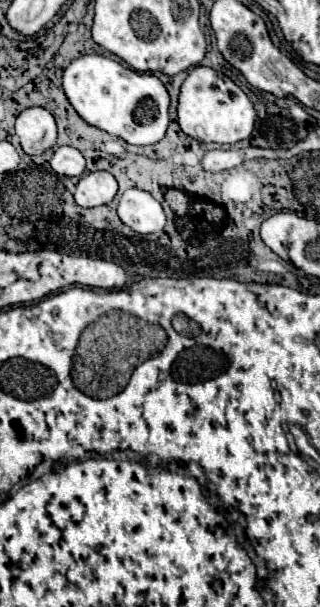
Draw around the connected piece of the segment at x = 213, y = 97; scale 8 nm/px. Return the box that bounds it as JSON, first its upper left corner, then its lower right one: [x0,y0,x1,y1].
[178,66,256,144]

